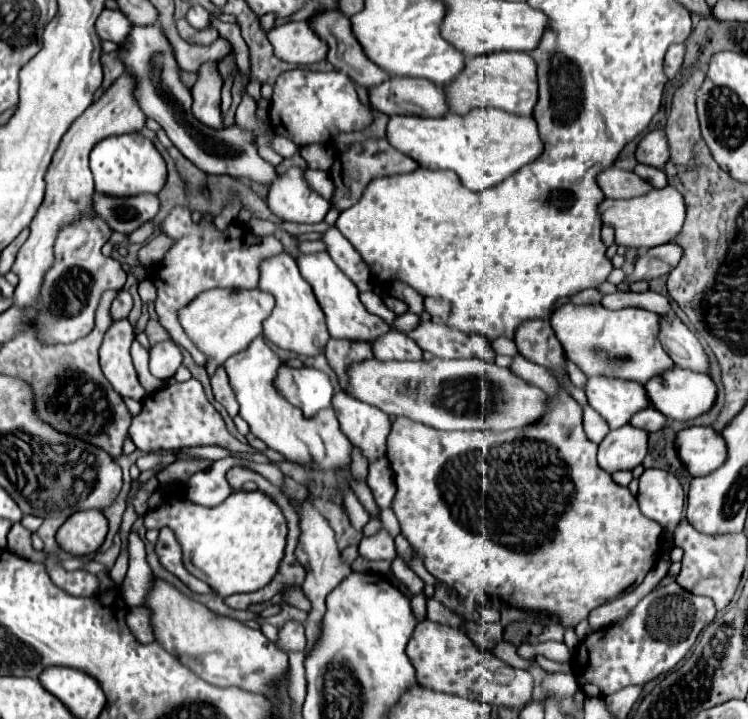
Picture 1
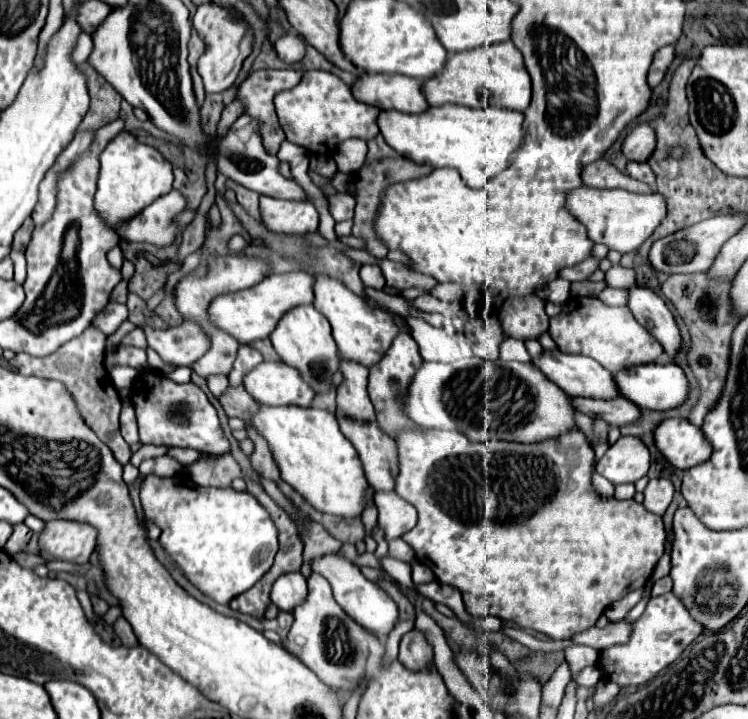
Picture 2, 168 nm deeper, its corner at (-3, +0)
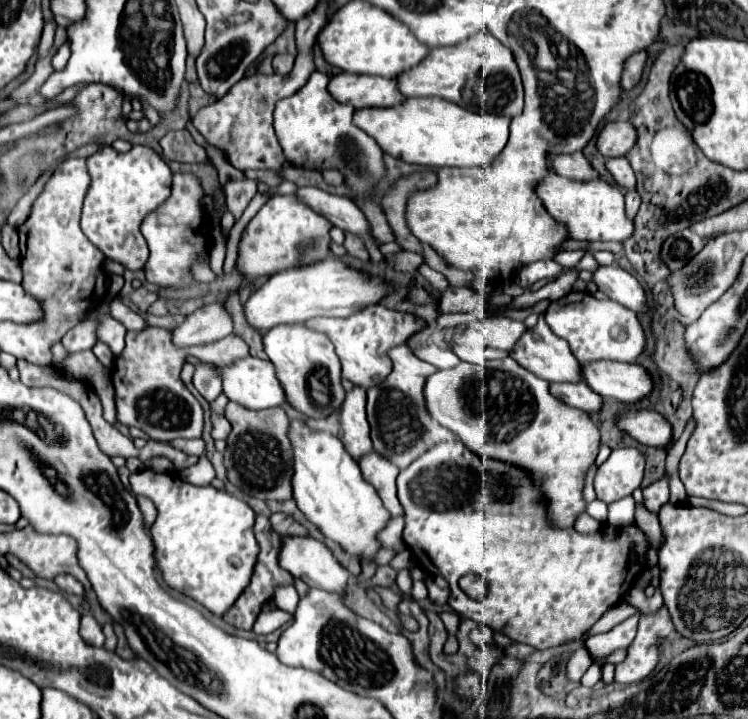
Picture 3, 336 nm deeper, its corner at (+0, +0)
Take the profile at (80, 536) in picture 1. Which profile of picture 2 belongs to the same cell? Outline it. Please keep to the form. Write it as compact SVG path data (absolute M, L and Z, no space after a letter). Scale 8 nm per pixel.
M50 520L40 534L40 554L46 560L86 564L96 550L96 528L86 522Z

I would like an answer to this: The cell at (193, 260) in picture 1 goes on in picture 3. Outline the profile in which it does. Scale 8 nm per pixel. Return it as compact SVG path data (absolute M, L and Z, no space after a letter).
M211 364L197 366L195 376L193 376L193 386L197 388L197 392L207 402L213 402L221 394L221 382L219 382L217 374L213 374L213 366Z

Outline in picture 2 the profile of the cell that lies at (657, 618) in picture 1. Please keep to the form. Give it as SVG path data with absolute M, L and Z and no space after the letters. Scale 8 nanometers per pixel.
M674 592L654 596L648 602L644 614L632 624L632 634L628 642L604 648L598 656L596 666L602 672L602 678L616 682L620 688L642 686L652 680L660 670L670 666L684 652L684 648L696 640L702 630L704 626L692 618L690 610Z

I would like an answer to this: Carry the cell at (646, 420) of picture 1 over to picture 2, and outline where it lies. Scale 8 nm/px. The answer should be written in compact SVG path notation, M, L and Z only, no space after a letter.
M572 398L572 406L588 416L606 420L610 426L634 424L642 418L642 410L628 398L616 398L616 402L600 402L592 398Z

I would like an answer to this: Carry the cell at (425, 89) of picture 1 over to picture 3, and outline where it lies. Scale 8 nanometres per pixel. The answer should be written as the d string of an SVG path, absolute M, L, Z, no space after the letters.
M339 72L337 76L331 76L327 88L337 102L353 108L385 108L395 106L403 100L401 92L397 90L397 82L393 78L381 76L359 76Z

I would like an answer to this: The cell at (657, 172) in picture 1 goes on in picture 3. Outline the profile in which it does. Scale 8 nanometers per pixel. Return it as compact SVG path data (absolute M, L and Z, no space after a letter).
M619 156L619 158L609 158L609 160L605 162L605 166L607 166L607 170L611 172L611 176L615 178L615 182L617 182L619 186L623 186L625 190L635 188L635 174L633 174L629 162L627 162L623 156Z

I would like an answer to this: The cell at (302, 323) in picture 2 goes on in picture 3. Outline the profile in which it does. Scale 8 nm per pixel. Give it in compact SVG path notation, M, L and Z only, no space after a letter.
M281 324L263 336L263 344L289 406L307 418L319 420L327 418L343 404L345 390L341 386L341 362L325 334L317 334L303 324Z

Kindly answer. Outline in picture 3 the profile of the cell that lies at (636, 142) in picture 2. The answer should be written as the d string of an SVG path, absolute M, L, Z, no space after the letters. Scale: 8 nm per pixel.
M607 122L599 132L595 144L605 158L615 158L625 156L633 148L635 140L637 132L633 130L631 122Z

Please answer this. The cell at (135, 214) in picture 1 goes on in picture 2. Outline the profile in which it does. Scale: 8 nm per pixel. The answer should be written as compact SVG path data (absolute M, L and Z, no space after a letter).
M172 190L162 198L154 200L134 218L122 222L118 226L118 236L128 242L150 242L156 246L168 246L178 230L178 226L172 224L172 218L180 214L184 206L184 196Z

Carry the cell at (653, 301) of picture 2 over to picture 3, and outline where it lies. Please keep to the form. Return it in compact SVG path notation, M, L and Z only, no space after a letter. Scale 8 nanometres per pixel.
M615 264L599 266L593 272L591 280L611 300L615 300L623 306L629 306L635 312L639 312L645 306L645 292L639 286L639 282L627 270L615 266Z

